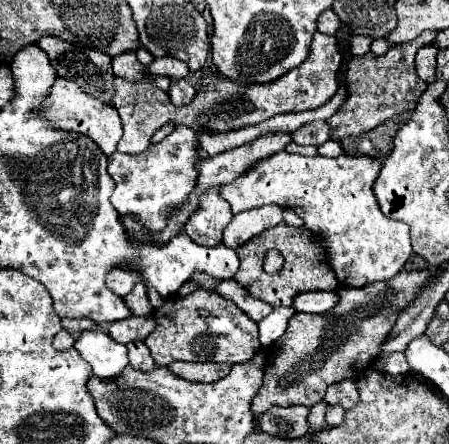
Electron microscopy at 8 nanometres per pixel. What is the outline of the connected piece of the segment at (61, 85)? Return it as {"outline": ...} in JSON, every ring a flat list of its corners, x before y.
{"outline":[[58,79,52,87,52,93,48,97,48,101,44,103,46,107,46,117,48,121,56,127,56,129,66,129,66,131,76,131,76,133,84,133,88,137,92,137,92,141,98,143,98,147,106,153,112,155,116,151,116,145,122,137,122,123,120,123,120,115,114,107,104,105,102,101,90,97,88,93,84,93,74,81,68,79]]}

